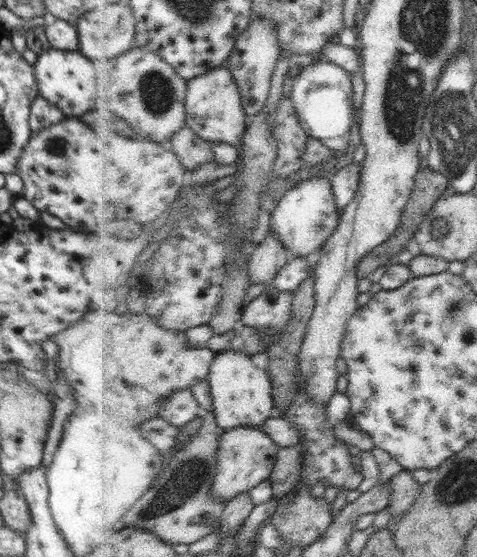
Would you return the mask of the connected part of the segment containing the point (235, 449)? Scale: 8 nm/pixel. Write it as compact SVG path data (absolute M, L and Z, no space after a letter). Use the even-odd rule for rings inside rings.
M255 426L235 428L226 432L220 440L219 473L213 486L219 500L231 501L241 492L250 492L272 478L280 458L279 444L267 432Z

